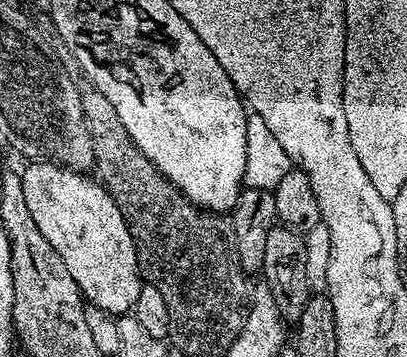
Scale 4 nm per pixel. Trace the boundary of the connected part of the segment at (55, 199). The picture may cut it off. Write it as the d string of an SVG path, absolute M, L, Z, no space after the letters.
M35 160L28 166L31 167L22 171L25 208L29 208L29 216L33 216L37 228L41 228L41 236L45 236L45 240L57 248L57 256L65 260L65 268L69 268L69 276L73 276L79 293L90 305L116 316L134 311L137 292L141 292L144 283L139 273L133 236L129 236L121 212L117 212L117 204L113 204L102 185L86 173L69 170L50 160Z

